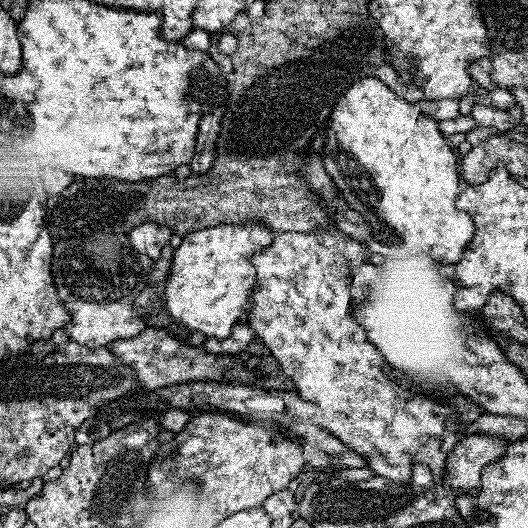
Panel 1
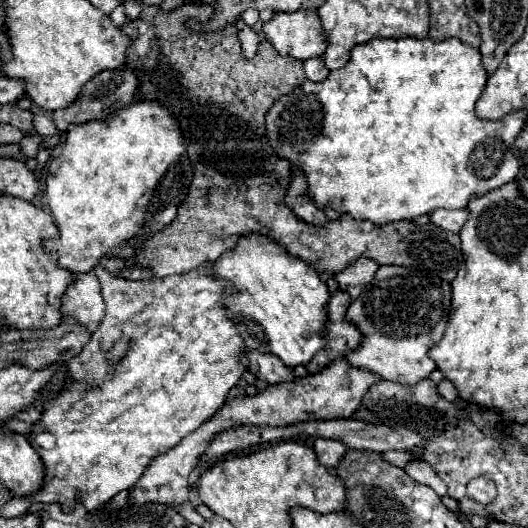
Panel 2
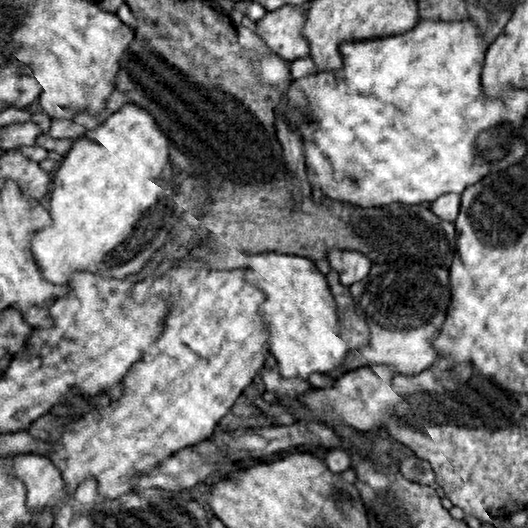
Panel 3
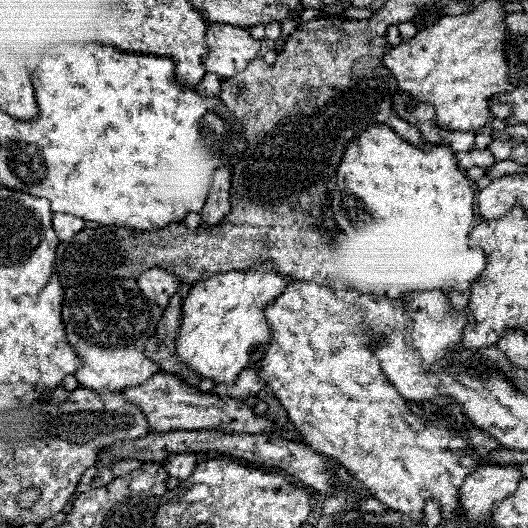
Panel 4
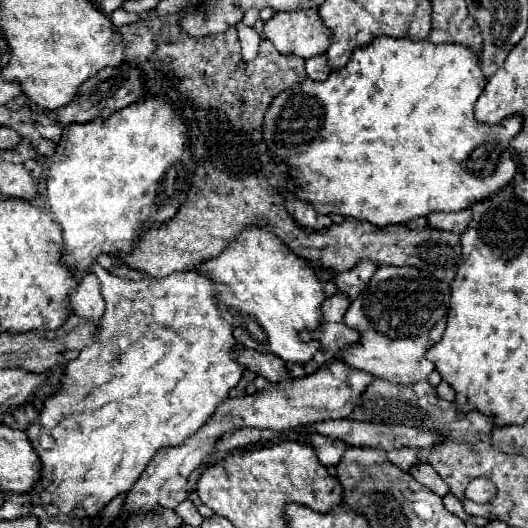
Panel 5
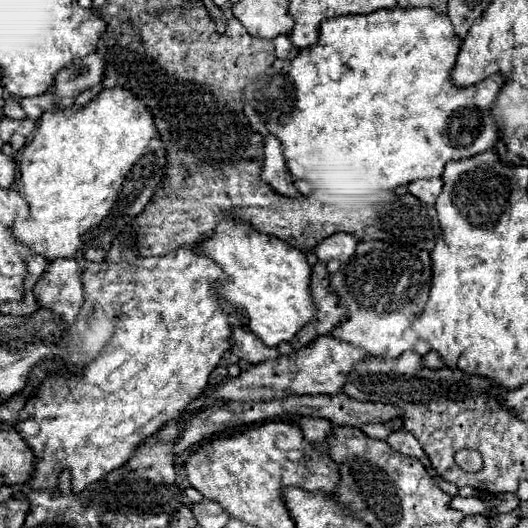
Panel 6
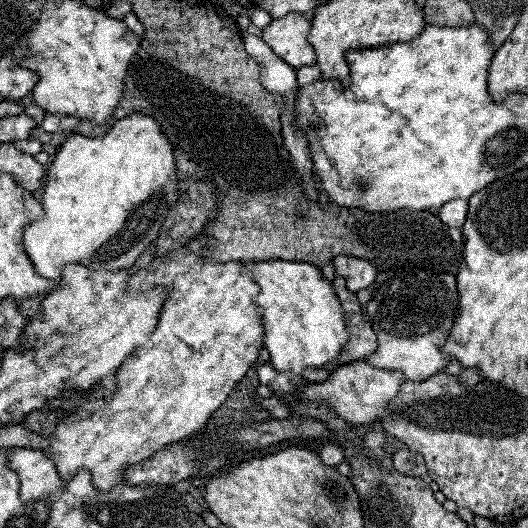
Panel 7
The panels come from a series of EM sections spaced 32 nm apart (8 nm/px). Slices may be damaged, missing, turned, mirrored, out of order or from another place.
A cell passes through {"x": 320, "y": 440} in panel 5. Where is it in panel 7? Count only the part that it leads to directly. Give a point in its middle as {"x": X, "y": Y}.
{"x": 332, "y": 455}

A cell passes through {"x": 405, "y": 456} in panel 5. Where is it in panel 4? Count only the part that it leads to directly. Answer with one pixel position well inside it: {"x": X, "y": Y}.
{"x": 127, "y": 466}

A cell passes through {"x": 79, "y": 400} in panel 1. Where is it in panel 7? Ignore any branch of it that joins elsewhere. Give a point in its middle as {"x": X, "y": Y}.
{"x": 481, "y": 443}

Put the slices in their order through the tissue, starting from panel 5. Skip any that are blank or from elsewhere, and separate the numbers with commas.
5, 2, 6, 4, 1, 3, 7

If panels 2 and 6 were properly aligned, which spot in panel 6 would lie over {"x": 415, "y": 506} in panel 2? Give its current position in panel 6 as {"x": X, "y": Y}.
{"x": 402, "y": 479}

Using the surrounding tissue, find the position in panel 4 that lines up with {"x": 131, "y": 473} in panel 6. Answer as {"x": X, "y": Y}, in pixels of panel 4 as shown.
{"x": 365, "y": 507}

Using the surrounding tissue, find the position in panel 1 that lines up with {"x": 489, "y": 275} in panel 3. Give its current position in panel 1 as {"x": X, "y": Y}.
{"x": 10, "y": 247}

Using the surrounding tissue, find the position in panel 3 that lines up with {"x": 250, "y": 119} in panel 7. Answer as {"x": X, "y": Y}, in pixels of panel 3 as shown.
{"x": 243, "y": 112}

